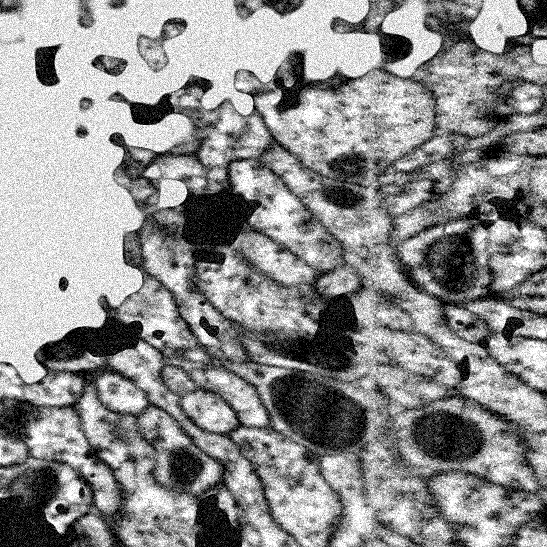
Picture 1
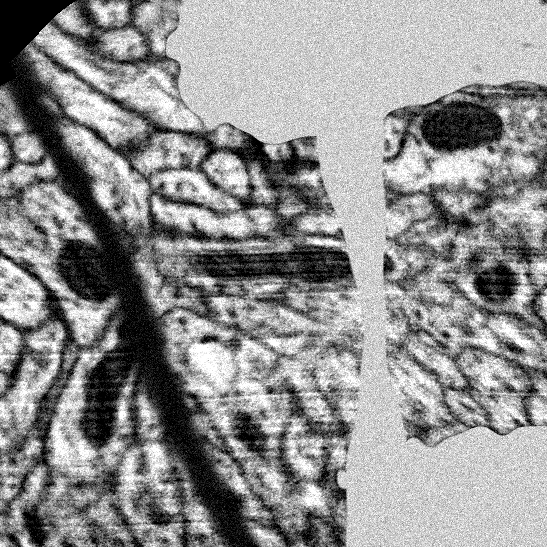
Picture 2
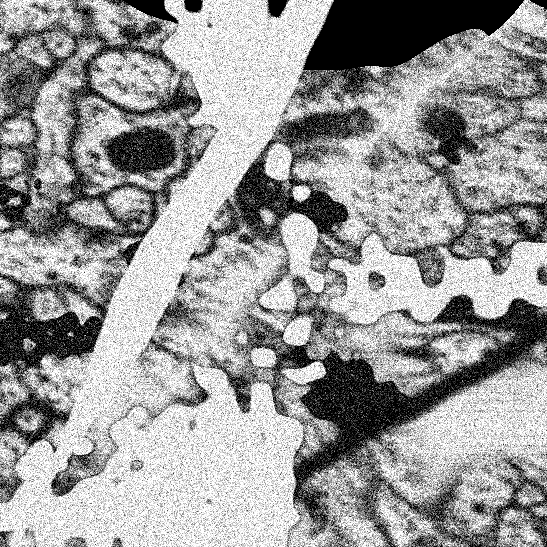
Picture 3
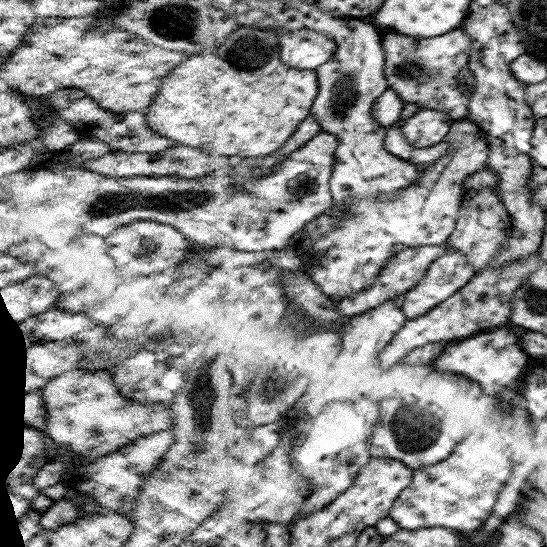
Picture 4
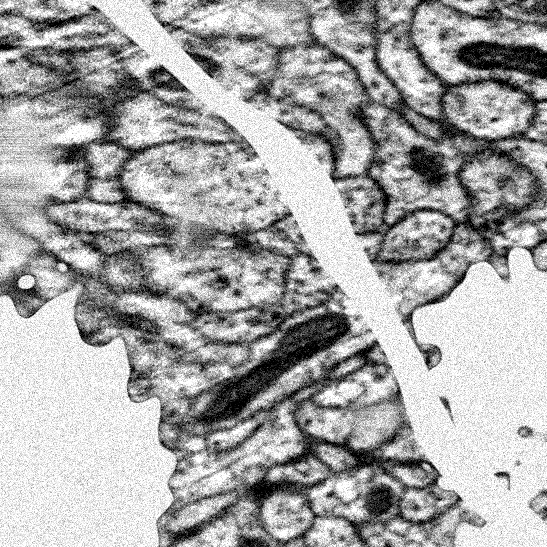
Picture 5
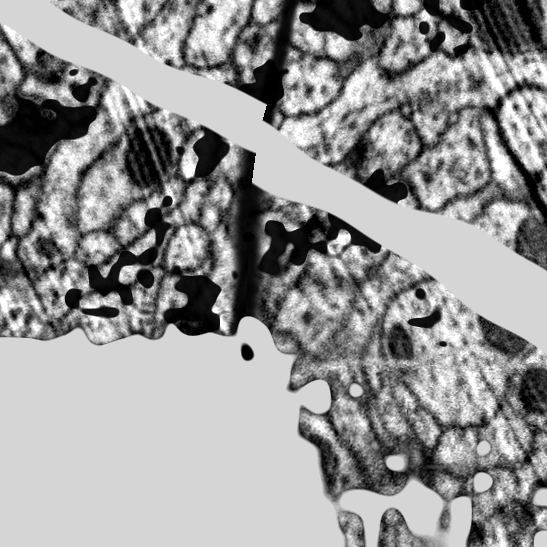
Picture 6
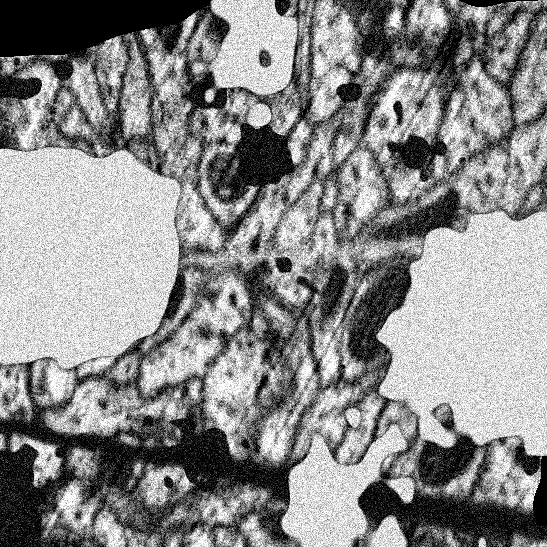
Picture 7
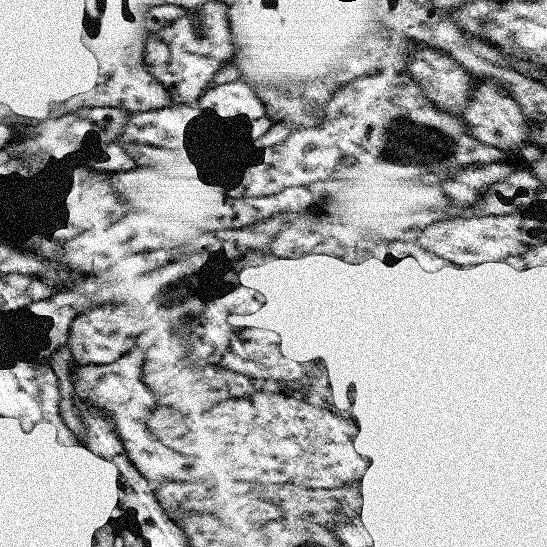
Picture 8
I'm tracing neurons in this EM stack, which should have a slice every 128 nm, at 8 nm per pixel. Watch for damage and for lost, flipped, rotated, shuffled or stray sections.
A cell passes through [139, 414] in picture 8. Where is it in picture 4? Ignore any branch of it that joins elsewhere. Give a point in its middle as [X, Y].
[433, 72]

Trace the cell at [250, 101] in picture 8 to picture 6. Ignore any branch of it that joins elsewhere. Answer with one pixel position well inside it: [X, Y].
[185, 252]

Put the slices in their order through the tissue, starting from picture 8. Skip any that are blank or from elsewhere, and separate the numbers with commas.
8, 5, 2, 3, 4, 7, 1, 6

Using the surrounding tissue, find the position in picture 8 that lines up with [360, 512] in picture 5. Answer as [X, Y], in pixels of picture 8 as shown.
[148, 115]

